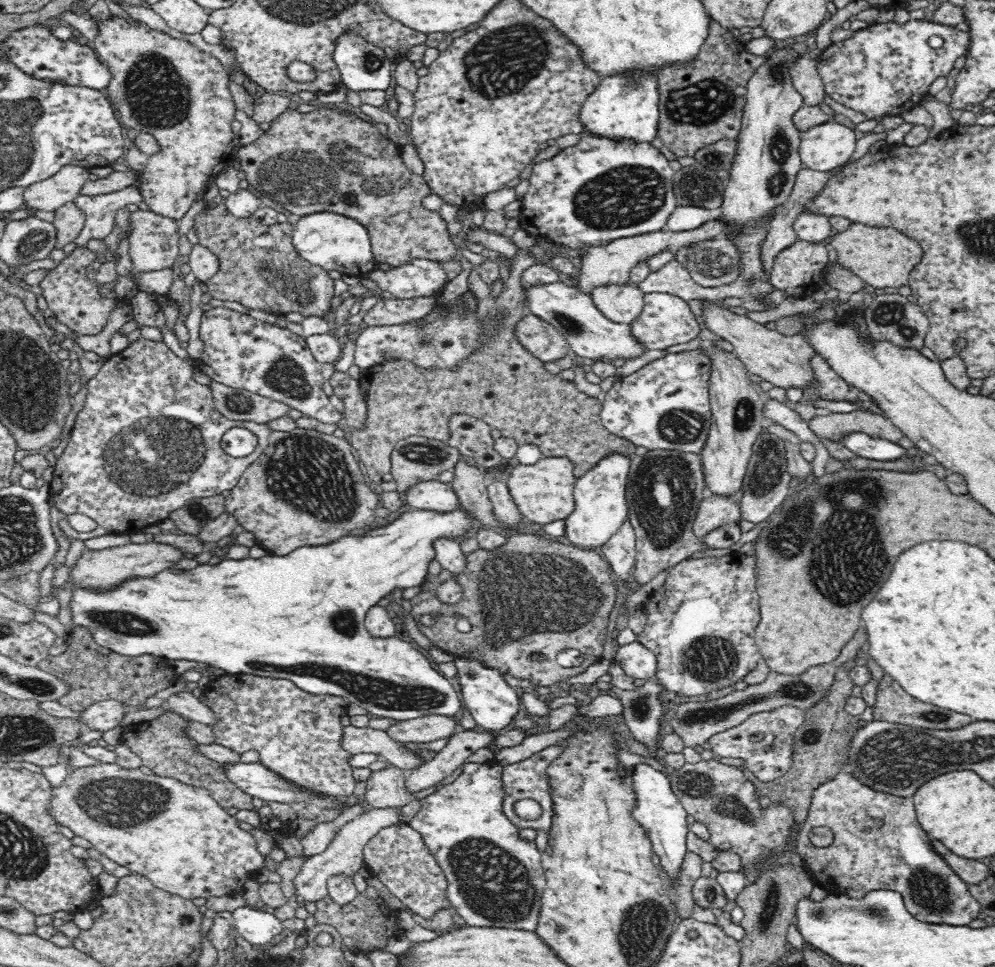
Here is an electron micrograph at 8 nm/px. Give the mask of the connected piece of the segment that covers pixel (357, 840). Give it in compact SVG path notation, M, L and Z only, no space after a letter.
M372 809L368 814L362 813L352 821L344 821L342 823L342 830L334 837L334 840L328 845L328 848L320 854L307 857L302 864L297 875L292 879L295 887L295 894L308 900L308 902L316 902L325 897L326 884L328 878L332 874L347 874L352 876L354 872L361 870L363 864L363 848L365 844L378 834L381 829L399 823L399 809Z

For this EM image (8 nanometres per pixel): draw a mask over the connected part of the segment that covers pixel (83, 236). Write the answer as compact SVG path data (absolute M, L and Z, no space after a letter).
M130 185L110 194L96 196L78 195L76 206L86 216L84 229L75 239L78 248L86 248L93 239L105 239L111 234L118 210L124 208L137 209L144 202L138 185Z

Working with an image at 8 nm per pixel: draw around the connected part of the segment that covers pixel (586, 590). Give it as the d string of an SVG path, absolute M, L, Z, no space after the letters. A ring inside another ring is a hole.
M517 534L510 536L502 546L496 547L491 551L478 549L475 552L467 554L465 557L467 558L467 565L465 566L464 572L462 574L452 575L450 574L450 571L446 569L442 569L440 574L437 576L429 574L426 577L425 583L420 586L421 591L418 593L418 596L415 596L410 600L410 612L417 624L418 629L438 648L451 653L453 656L469 654L469 656L479 658L486 666L497 668L504 675L510 674L510 676L515 678L528 679L532 681L532 683L546 687L550 686L551 684L558 683L561 680L566 681L567 679L575 677L577 674L582 674L582 672L585 672L588 666L600 662L602 654L601 647L604 646L605 643L604 639L606 638L606 630L608 630L608 620L610 620L610 612L612 612L612 608L614 608L614 601L616 600L617 593L617 585L614 582L613 570L611 569L609 562L603 556L596 553L592 549L583 549L576 547L576 545L566 545L564 543L560 543L559 541L552 541L544 534ZM451 578L453 578L462 589L460 600L454 604L444 603L440 601L436 595L436 588ZM422 614L432 615L434 620L431 626L424 625L422 621L420 621ZM568 648L576 648L576 650L580 650L582 653L584 660L579 666L562 667L560 664L556 663L556 655L558 652ZM534 652L542 654L542 662L532 662L532 660L530 660L530 656L532 656Z

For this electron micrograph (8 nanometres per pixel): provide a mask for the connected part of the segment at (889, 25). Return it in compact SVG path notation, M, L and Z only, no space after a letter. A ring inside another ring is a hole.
M924 18L909 19L905 23L888 21L868 24L854 32L852 37L832 43L816 61L825 91L836 102L862 112L868 118L882 118L902 115L919 106L930 84L940 76L947 77L954 70L956 58L966 55L969 46L969 32L954 26ZM932 36L942 38L942 47L928 45Z

